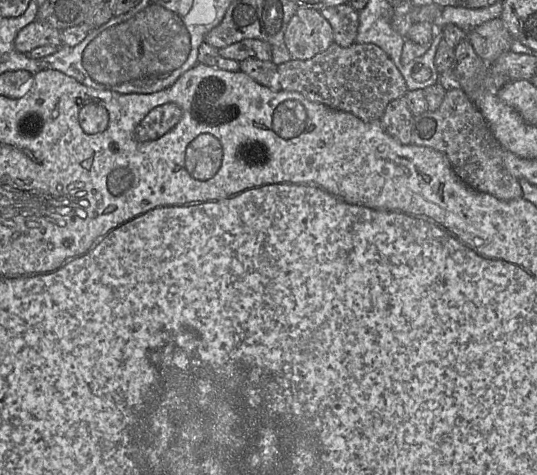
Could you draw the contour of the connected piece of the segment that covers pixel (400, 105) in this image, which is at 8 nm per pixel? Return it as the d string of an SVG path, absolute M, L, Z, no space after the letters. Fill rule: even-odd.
M405 94L387 105L380 122L386 133L399 143L408 145L411 144L413 119Z

